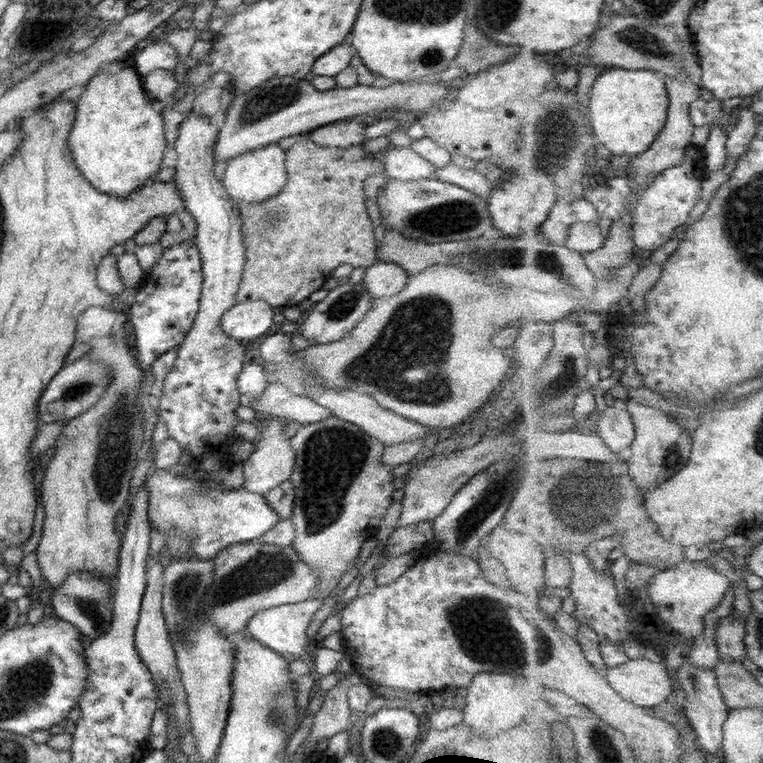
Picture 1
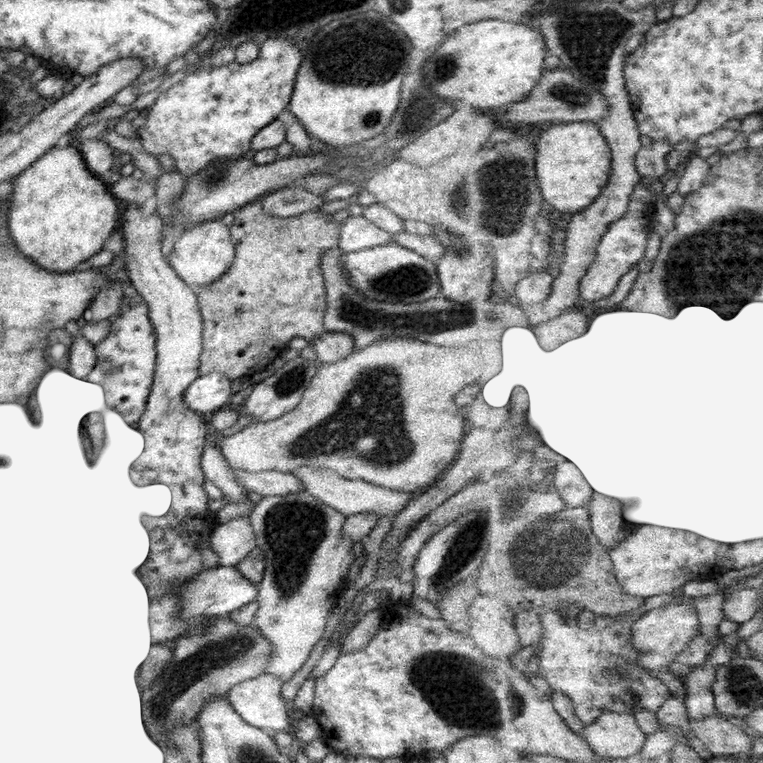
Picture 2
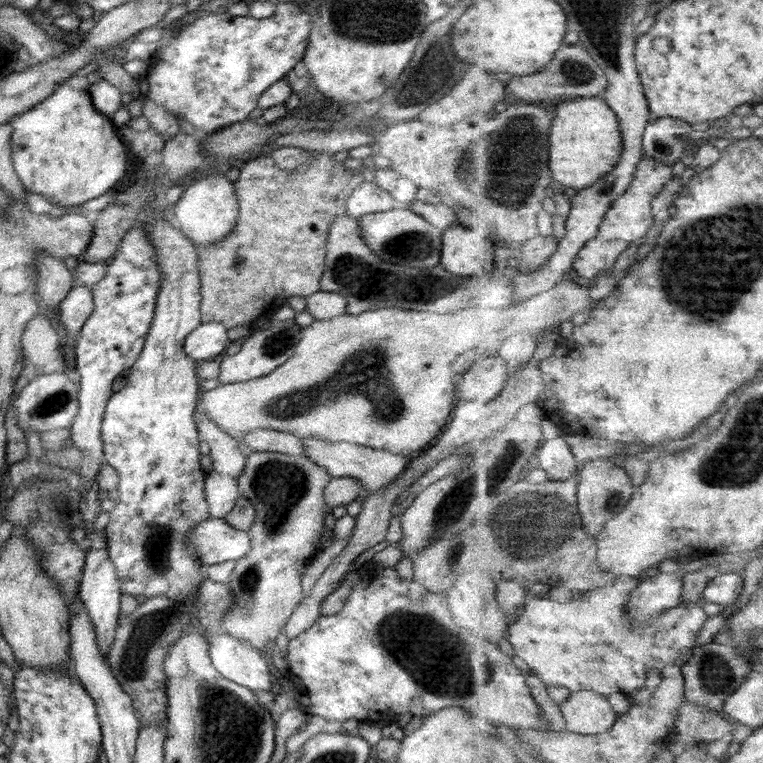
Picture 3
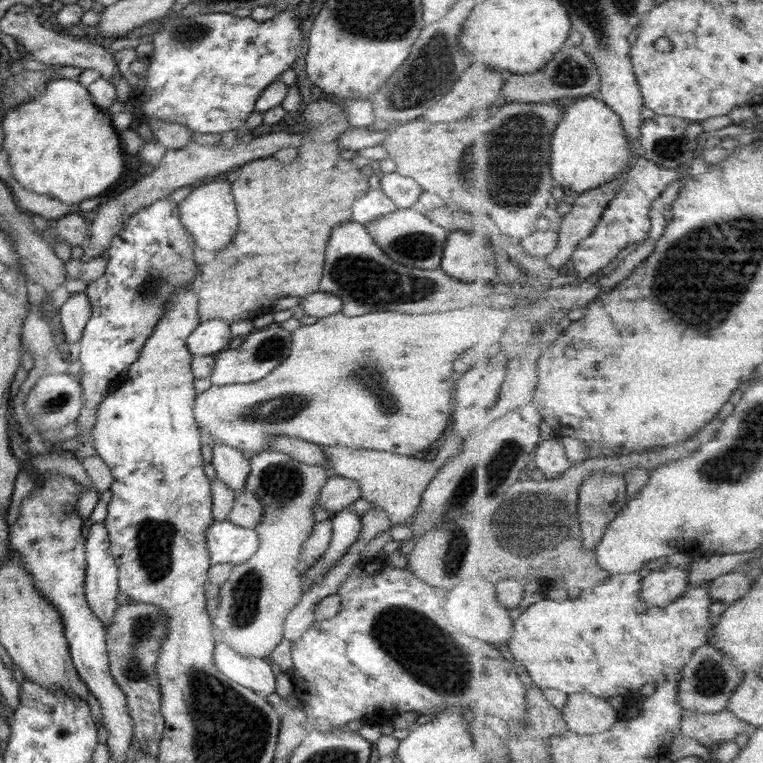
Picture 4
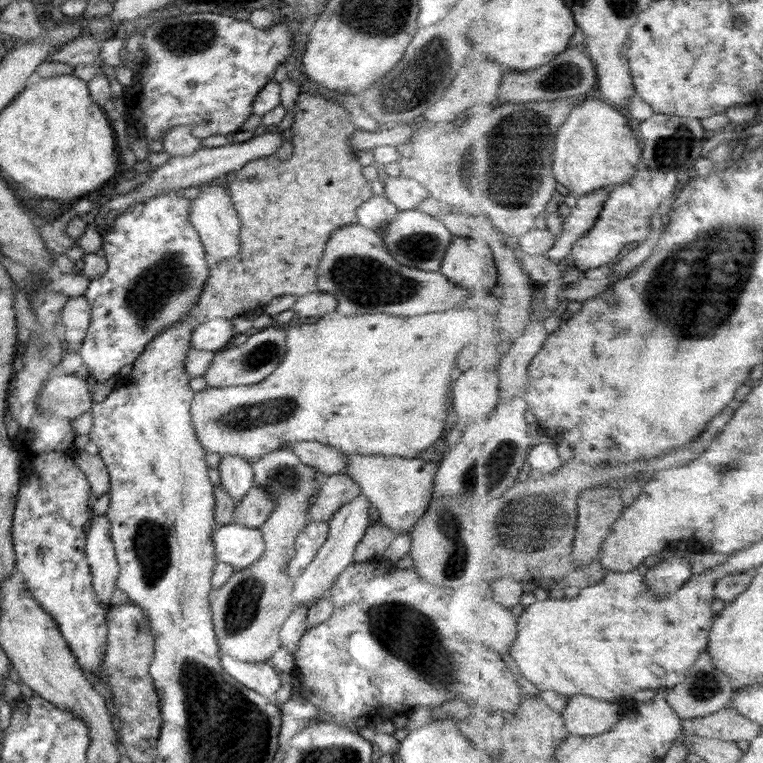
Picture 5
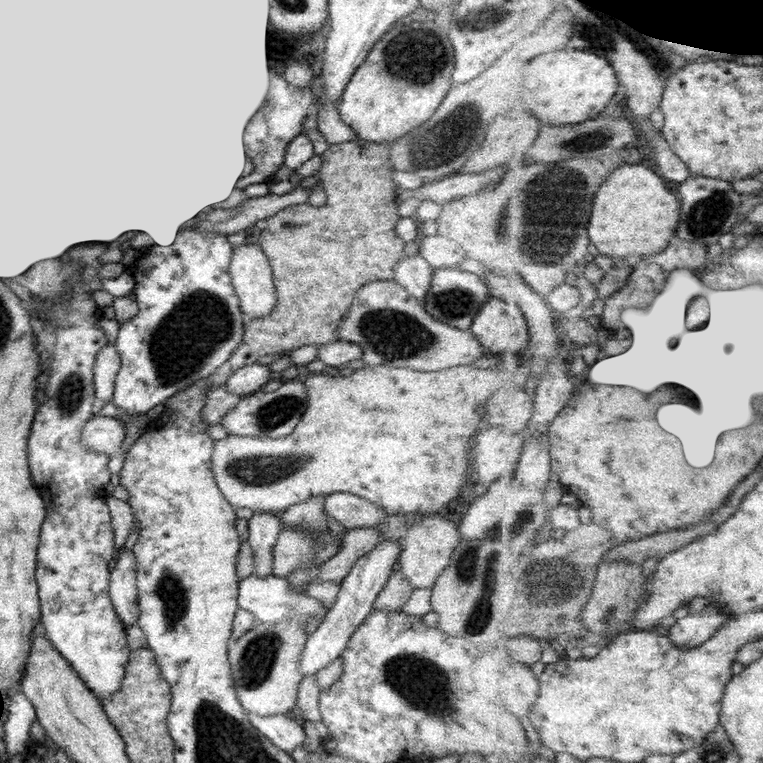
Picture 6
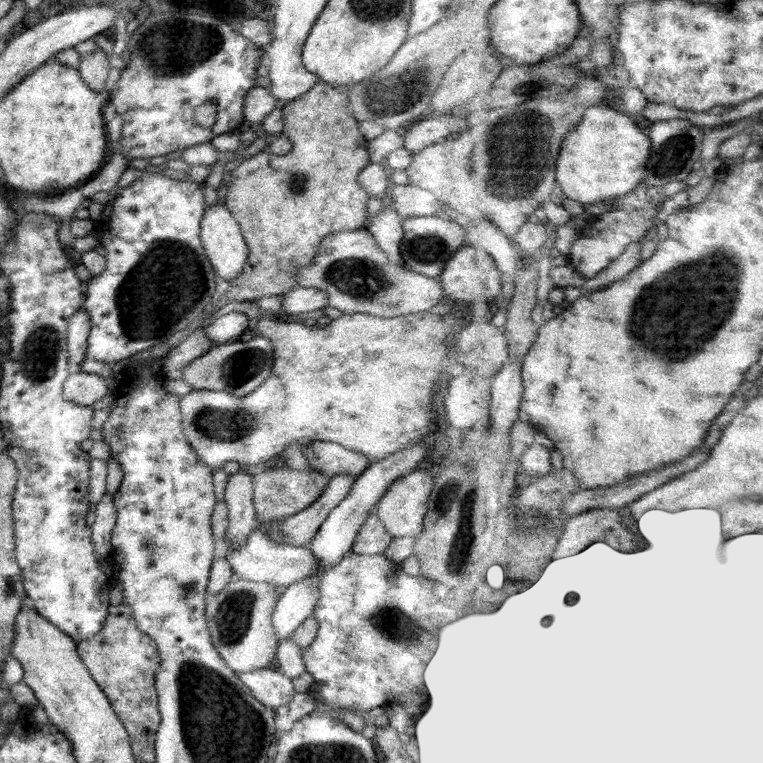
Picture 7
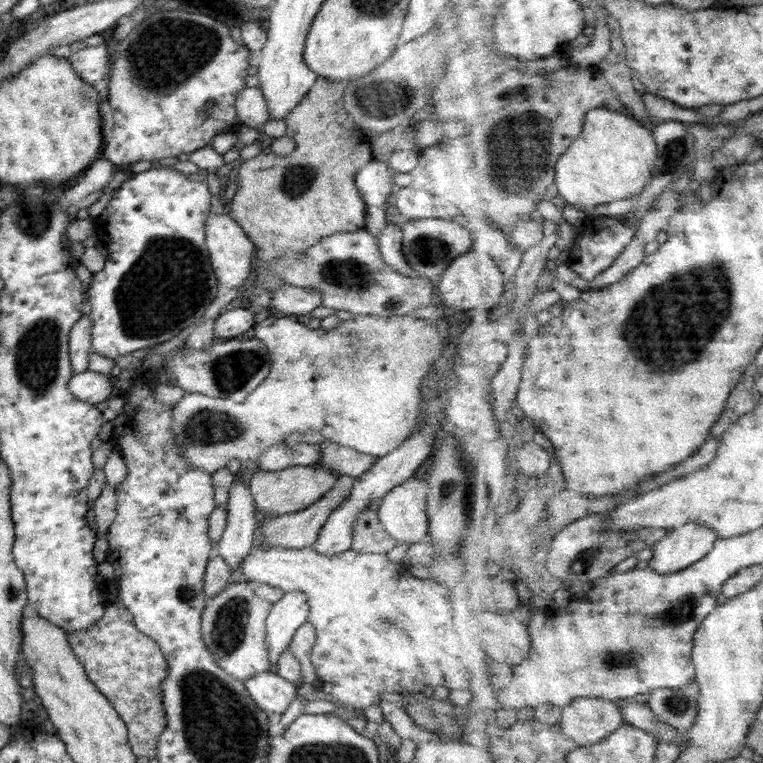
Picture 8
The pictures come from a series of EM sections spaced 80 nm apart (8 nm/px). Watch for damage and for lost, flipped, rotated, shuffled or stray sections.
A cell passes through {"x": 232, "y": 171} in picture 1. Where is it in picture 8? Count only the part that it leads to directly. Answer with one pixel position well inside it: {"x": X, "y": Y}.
{"x": 230, "y": 252}

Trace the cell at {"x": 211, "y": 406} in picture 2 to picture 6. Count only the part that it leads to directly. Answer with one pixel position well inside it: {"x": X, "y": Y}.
{"x": 246, "y": 381}

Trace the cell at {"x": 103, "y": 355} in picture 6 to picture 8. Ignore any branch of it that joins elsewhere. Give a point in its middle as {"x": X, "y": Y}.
{"x": 80, "y": 335}

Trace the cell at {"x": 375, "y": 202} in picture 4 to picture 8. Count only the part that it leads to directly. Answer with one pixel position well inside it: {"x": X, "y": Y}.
{"x": 389, "y": 239}

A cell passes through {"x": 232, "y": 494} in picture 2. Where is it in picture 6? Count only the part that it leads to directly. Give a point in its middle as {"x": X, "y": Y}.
{"x": 263, "y": 530}

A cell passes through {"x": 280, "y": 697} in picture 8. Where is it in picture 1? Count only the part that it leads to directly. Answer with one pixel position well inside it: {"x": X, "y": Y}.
{"x": 282, "y": 629}

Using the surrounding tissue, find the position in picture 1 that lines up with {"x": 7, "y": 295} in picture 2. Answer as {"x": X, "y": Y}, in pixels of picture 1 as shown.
{"x": 58, "y": 209}

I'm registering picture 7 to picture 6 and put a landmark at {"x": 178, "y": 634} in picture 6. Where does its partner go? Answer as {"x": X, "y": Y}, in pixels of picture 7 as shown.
{"x": 158, "y": 588}

